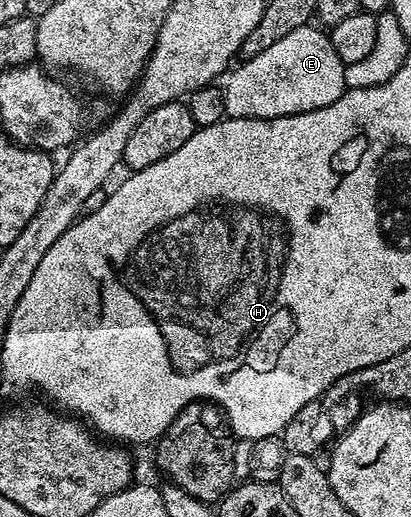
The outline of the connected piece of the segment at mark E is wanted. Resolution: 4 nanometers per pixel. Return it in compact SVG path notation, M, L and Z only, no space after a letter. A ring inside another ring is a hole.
M312 24L296 28L290 35L285 35L279 42L267 47L266 51L249 61L241 61L238 66L237 70L234 68L228 74L229 82L223 85L225 111L231 117L290 117L296 113L327 107L347 92L345 64L336 54L328 34Z

